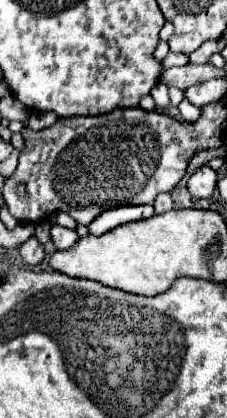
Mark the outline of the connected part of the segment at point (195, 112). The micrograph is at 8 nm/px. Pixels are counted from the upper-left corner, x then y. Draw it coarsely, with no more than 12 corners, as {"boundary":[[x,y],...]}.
{"boundary":[[182,100],[178,110],[188,122],[196,122],[202,116],[202,108]]}

